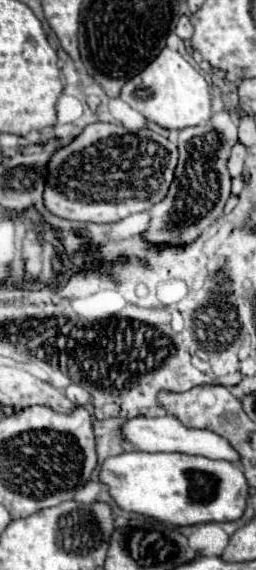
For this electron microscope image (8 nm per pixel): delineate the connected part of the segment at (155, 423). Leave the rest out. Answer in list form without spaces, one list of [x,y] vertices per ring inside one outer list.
[[[169,415],[127,419],[121,425],[121,433],[123,433],[123,439],[137,451],[149,451],[149,453],[167,451],[167,453],[203,455],[203,457],[209,457],[209,459],[225,459],[225,461],[237,463],[237,451],[223,437],[217,437],[215,433],[203,431],[203,429],[185,429],[185,425],[181,425],[175,417],[169,417]]]

